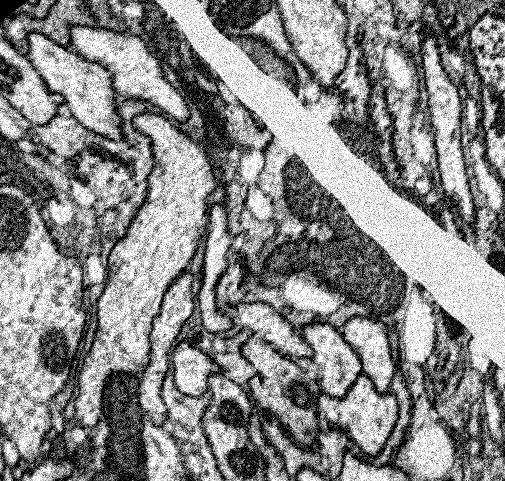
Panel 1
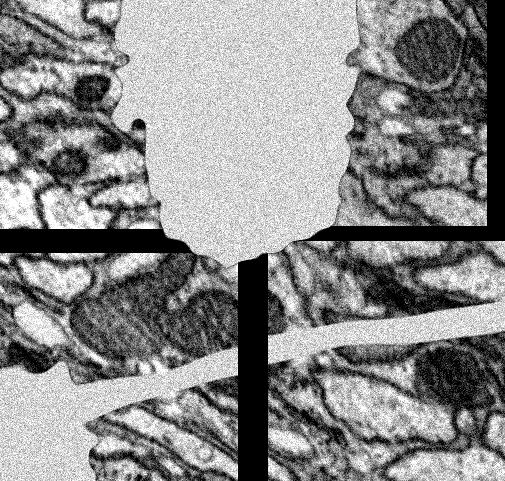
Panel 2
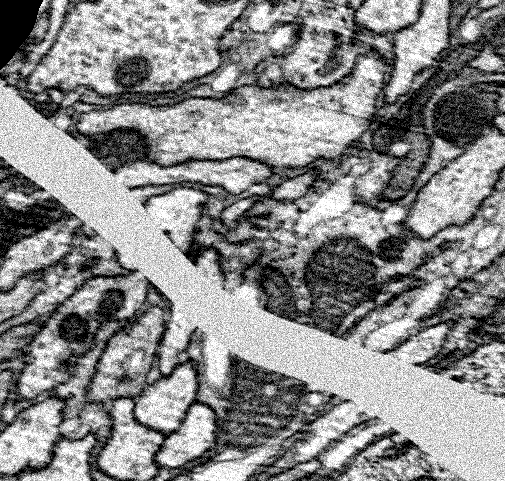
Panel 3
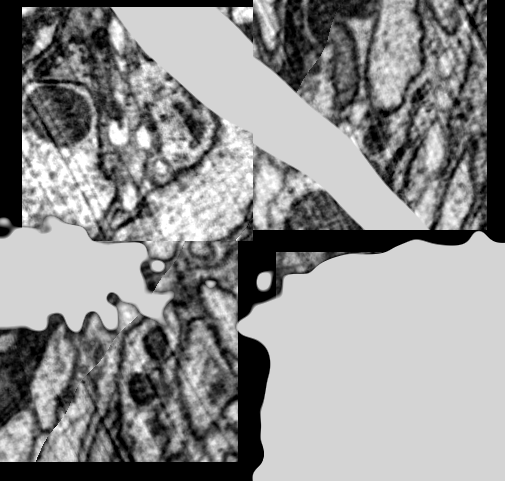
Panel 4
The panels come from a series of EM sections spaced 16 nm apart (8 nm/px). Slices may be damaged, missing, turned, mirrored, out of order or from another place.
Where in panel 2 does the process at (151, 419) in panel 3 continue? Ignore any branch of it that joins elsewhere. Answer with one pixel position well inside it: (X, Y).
(65, 218)

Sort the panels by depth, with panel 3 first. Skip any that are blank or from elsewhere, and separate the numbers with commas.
3, 4, 1, 2

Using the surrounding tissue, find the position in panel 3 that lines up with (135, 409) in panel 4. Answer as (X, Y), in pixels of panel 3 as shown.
(54, 338)

